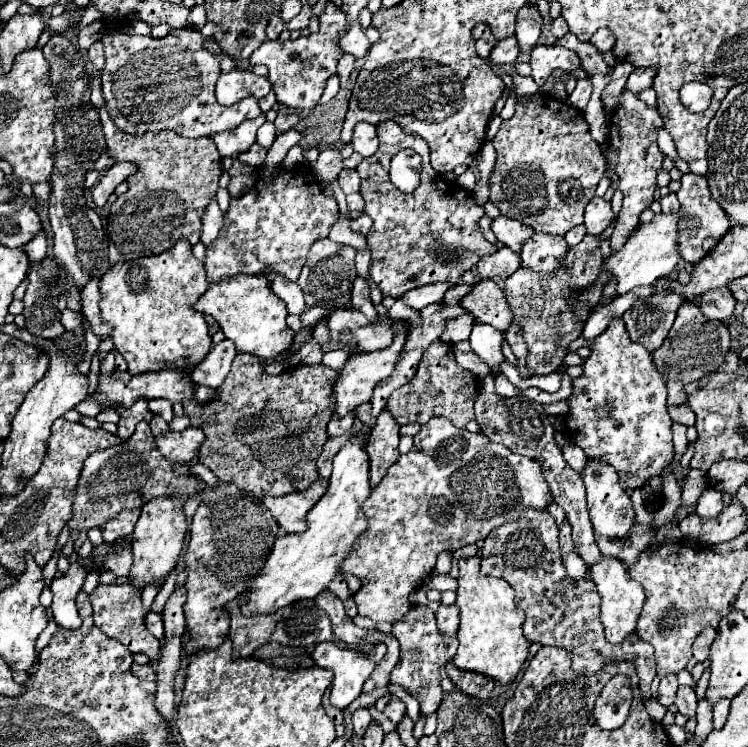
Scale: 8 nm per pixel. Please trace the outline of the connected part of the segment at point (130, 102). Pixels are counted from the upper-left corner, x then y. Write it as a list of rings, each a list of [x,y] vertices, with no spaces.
[[[174,29],[164,39],[108,31],[102,43],[106,65],[100,79],[106,109],[112,121],[126,133],[176,131],[184,137],[212,137],[232,131],[242,121],[262,113],[254,97],[246,97],[232,107],[224,107],[216,101],[214,85],[220,75],[220,59],[204,49],[200,31]]]

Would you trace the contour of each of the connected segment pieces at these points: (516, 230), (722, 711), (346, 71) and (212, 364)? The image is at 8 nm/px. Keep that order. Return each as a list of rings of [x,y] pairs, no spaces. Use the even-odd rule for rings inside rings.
[[[504,215],[492,219],[492,227],[490,227],[490,229],[494,231],[494,235],[496,235],[496,239],[498,239],[500,243],[504,243],[506,247],[510,247],[510,249],[516,251],[516,253],[520,253],[522,243],[524,243],[528,237],[532,237],[532,233],[534,233],[532,227],[516,221],[516,219],[508,219],[508,217],[504,217]]]
[[[722,699],[720,703],[716,703],[716,707],[714,707],[714,729],[716,731],[720,727],[724,727],[726,719],[728,719],[728,711],[730,711],[730,699]]]
[[[344,55],[338,63],[338,77],[340,77],[340,85],[344,87],[348,83],[348,77],[350,77],[350,71],[354,67],[354,59],[352,55]]]
[[[230,339],[216,343],[212,347],[212,351],[204,357],[204,361],[198,363],[190,371],[192,381],[198,385],[204,385],[204,387],[218,389],[222,385],[222,381],[226,379],[234,357],[236,357],[236,349],[234,349],[234,343]]]

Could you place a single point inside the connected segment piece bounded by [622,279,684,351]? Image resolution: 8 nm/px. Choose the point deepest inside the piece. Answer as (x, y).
(648, 321)

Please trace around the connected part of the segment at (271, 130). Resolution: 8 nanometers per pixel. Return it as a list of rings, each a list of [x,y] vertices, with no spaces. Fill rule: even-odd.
[[[266,121],[257,131],[257,143],[267,150],[276,139],[276,128],[272,122]]]

